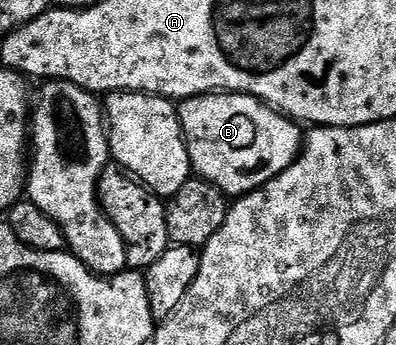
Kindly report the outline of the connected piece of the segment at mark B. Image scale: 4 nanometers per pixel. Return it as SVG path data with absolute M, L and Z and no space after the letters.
M209 93L207 95L196 95L192 99L185 99L179 104L180 128L184 130L184 140L188 146L190 153L190 161L192 162L192 170L201 179L205 179L208 183L214 184L219 191L223 191L229 197L239 197L248 195L252 191L259 191L261 187L265 187L278 173L282 173L292 162L299 156L302 150L302 131L299 126L288 116L275 111L273 107L269 107L267 103L261 99L255 99L252 95L238 95L235 93Z

